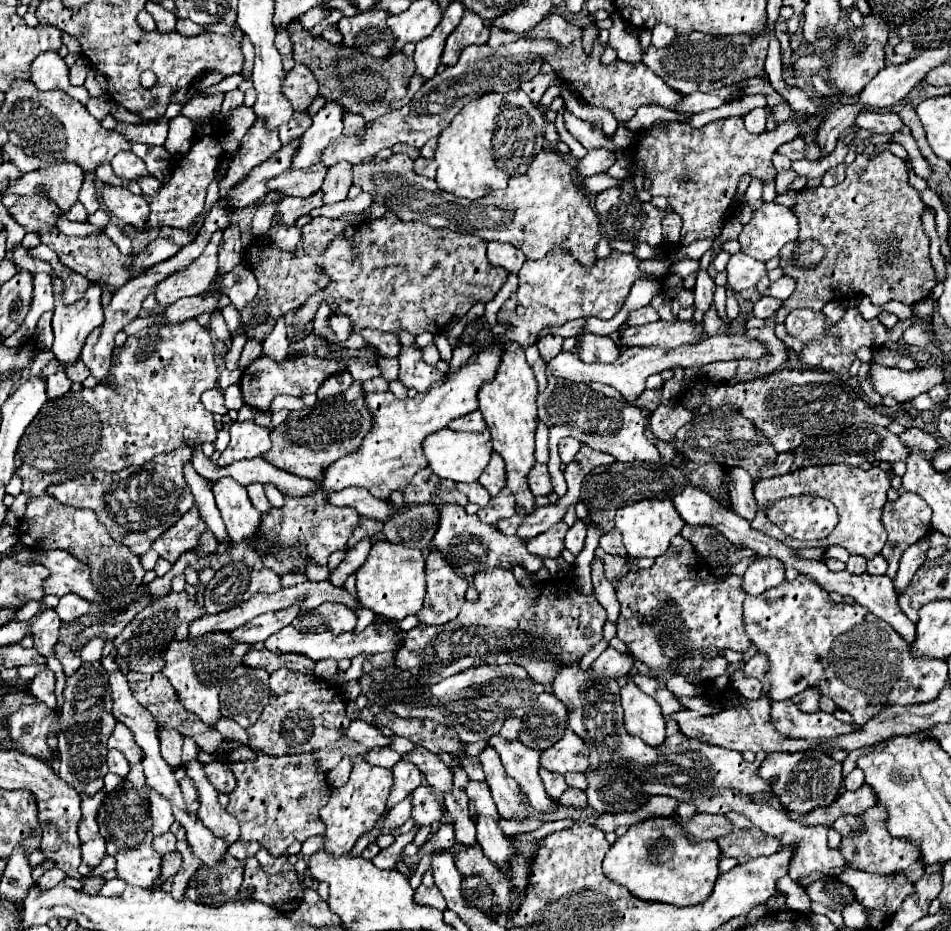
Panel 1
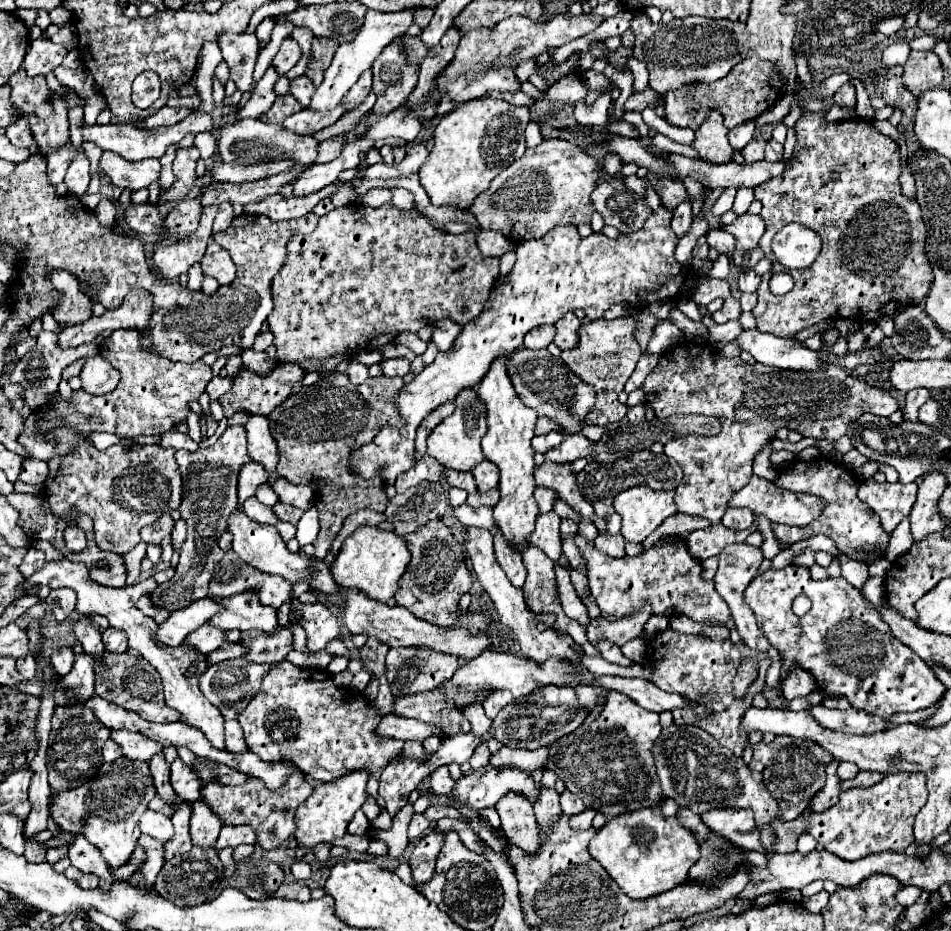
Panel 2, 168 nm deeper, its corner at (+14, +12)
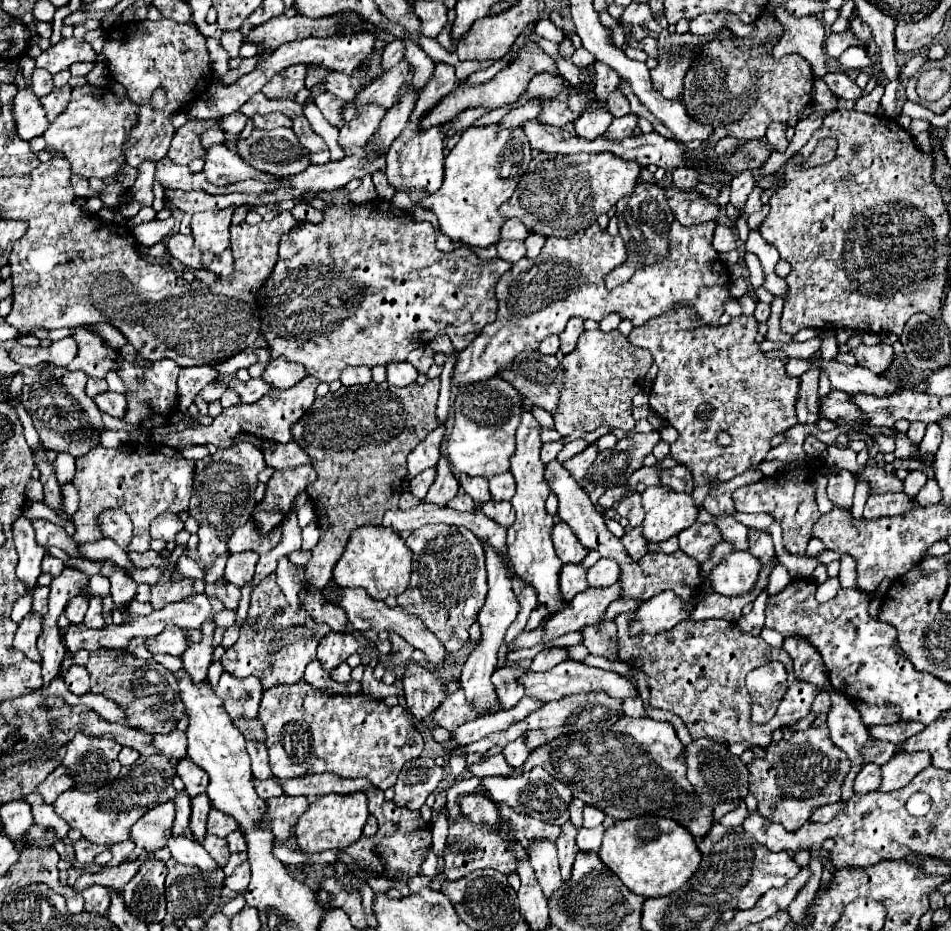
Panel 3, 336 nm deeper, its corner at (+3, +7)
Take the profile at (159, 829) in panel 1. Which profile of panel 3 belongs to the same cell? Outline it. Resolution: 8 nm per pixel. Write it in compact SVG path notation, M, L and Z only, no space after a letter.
M169 837L167 847L171 849L171 855L175 861L179 863L187 863L187 865L195 865L201 871L211 873L213 869L217 869L219 865L213 861L213 857L201 847L199 841L191 841L185 837Z

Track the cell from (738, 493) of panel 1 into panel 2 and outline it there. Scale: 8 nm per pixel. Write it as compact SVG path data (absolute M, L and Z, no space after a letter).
M726 508L726 516L722 518L722 524L734 530L750 528L754 522L754 514L748 508Z

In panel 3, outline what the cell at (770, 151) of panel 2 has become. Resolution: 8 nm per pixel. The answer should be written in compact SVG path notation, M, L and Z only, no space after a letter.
M773 123L773 125L769 125L769 129L767 129L767 141L773 145L773 149L777 149L777 151L785 151L787 149L787 139L785 139L785 131L787 131L787 127L783 125L783 123Z

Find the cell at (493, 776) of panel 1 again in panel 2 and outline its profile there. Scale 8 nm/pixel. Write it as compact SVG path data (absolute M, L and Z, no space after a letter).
M508 792L494 808L502 820L500 828L508 836L508 842L520 846L526 854L534 854L540 846L540 838L532 804L526 800L526 796L520 792Z

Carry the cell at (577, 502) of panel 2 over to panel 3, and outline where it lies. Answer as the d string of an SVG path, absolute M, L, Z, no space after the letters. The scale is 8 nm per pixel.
M589 445L585 451L581 451L577 457L571 457L567 463L565 463L565 469L579 481L585 477L587 469L593 465L595 457L599 455L599 449L597 445Z

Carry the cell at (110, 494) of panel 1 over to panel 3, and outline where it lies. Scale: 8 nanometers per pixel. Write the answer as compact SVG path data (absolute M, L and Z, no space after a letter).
M127 443L115 449L93 447L85 457L77 459L77 473L73 477L73 485L79 491L81 505L73 515L77 543L95 543L101 537L97 527L97 517L105 509L123 509L133 521L133 539L129 549L137 553L149 551L149 525L151 521L163 513L173 511L181 513L189 509L189 499L193 493L193 475L195 461L185 459L177 449L167 445L141 445Z

